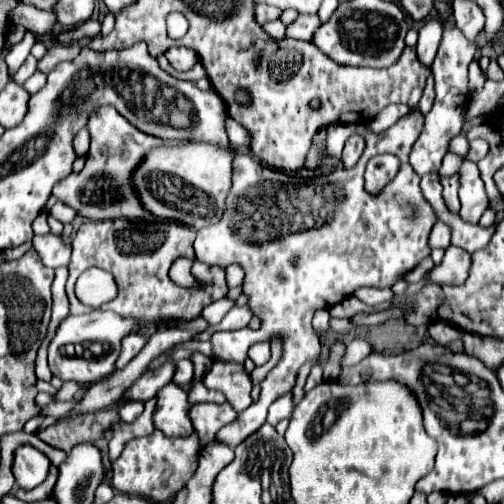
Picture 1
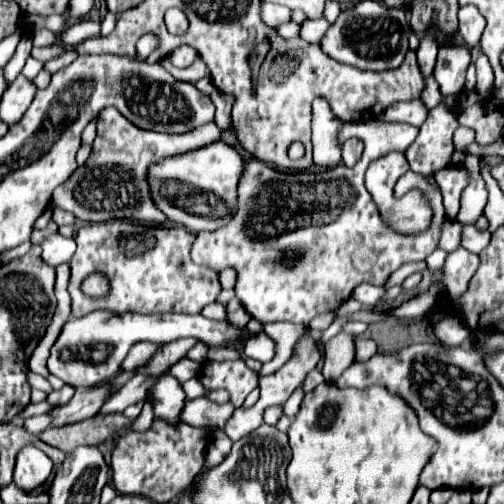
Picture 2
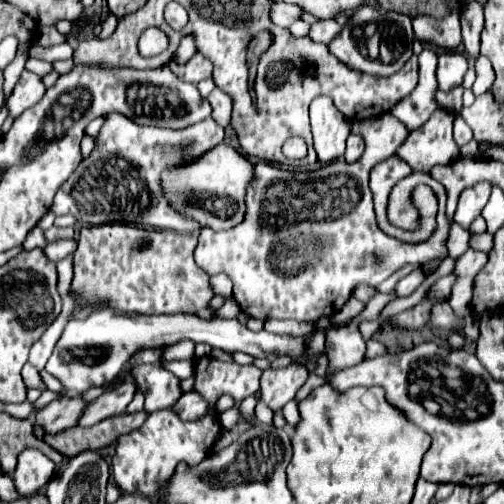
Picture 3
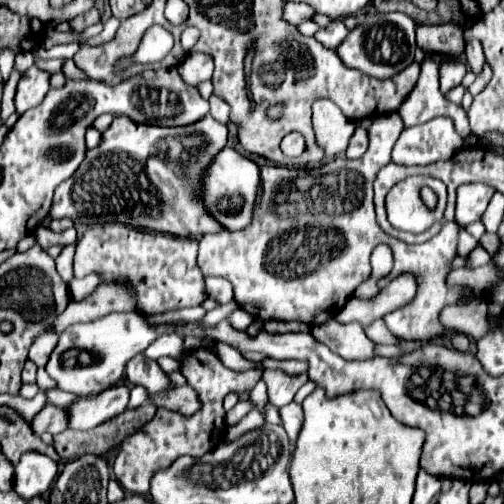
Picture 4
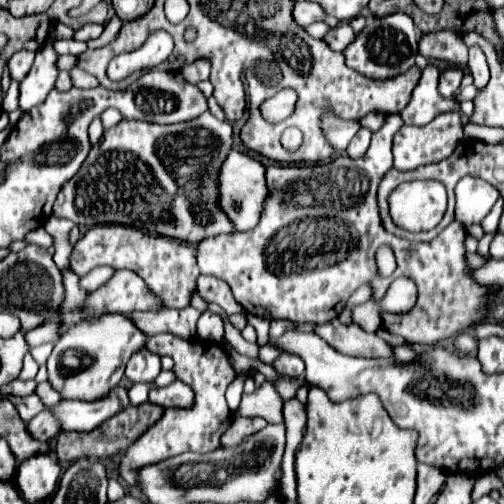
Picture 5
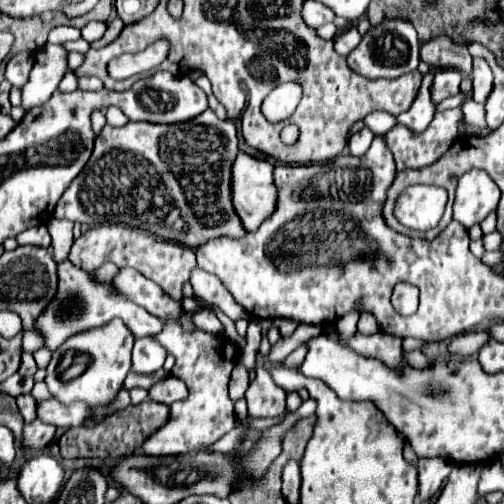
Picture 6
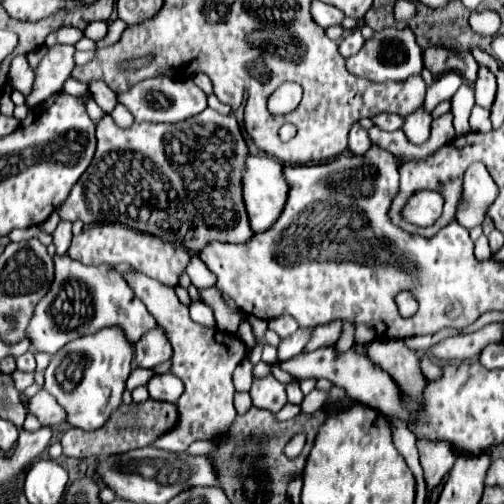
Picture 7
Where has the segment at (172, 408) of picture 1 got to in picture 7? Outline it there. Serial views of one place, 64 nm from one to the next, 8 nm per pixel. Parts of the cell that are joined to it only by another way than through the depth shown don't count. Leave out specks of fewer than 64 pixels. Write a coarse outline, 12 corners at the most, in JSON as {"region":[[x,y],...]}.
{"region":[[158,326],[134,344],[134,364],[154,368],[172,348]]}

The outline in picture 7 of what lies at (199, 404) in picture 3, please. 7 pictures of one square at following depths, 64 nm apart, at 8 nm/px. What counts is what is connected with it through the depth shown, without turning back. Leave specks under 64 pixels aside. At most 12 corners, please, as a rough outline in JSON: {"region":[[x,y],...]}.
{"region":[[172,372],[148,382],[152,400],[174,404],[184,384]]}

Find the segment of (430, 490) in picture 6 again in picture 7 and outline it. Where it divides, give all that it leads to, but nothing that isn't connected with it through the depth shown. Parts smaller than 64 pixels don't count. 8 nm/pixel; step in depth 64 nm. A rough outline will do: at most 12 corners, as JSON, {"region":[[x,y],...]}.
{"region":[[418,442],[426,492],[440,486],[458,454],[448,442]]}

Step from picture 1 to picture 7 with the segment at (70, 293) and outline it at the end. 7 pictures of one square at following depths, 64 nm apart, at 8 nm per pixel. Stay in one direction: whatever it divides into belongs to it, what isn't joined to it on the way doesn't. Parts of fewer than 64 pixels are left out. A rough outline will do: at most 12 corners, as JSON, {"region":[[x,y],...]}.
{"region":[[118,222],[94,223],[68,256],[130,264],[176,288],[192,254]]}

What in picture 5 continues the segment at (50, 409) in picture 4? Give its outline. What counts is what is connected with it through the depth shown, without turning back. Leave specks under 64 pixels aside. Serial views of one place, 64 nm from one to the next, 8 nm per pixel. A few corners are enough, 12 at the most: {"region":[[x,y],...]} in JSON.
{"region":[[44,408],[28,422],[28,432],[48,442],[60,430],[60,420]]}

